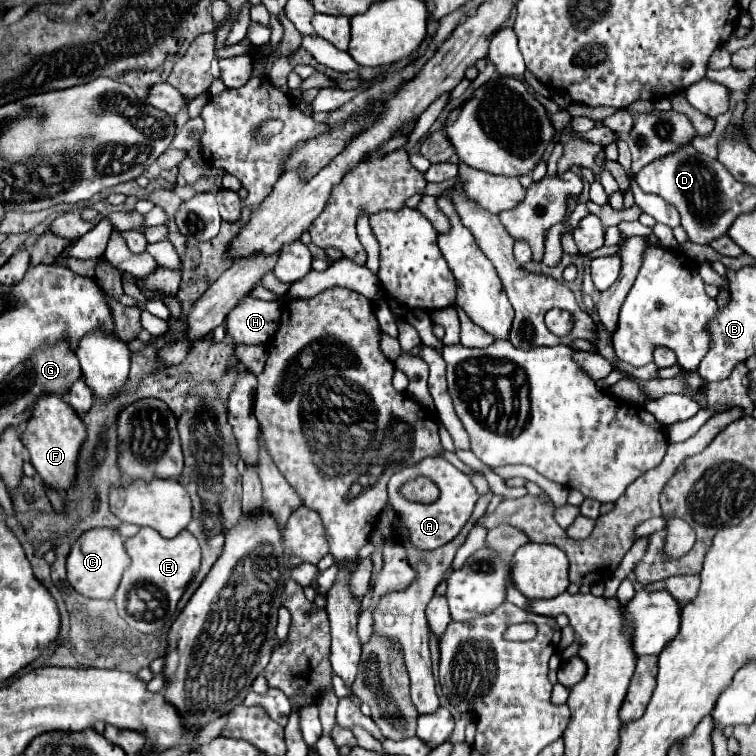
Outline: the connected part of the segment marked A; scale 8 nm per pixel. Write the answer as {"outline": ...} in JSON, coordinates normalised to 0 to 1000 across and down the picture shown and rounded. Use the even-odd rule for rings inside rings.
{"outline":[[[585,603],[582,606],[561,606],[561,608],[556,608],[553,616],[532,619],[524,627],[519,627],[519,632],[513,638],[513,667],[521,672],[526,685],[534,690],[534,696],[540,701],[540,714],[553,728],[577,728],[577,725],[593,720],[595,714],[601,714],[608,706],[608,701],[616,696],[616,690],[622,688],[630,664],[632,664],[632,651],[624,643],[622,632],[616,627],[611,627],[606,619],[601,619]],[[550,630],[566,630],[569,635],[574,635],[579,640],[582,659],[571,669],[553,669],[553,667],[537,664],[532,659],[529,643],[537,635],[550,632]]]}

